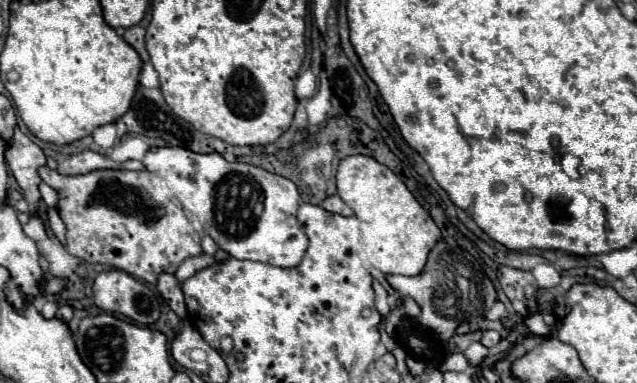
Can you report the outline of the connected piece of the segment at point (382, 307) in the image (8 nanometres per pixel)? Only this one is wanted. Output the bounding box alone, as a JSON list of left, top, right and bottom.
[373,279,391,317]

